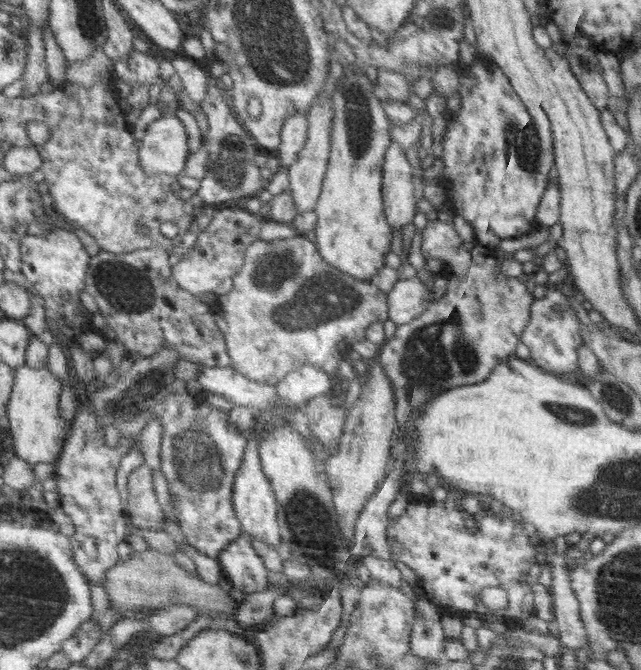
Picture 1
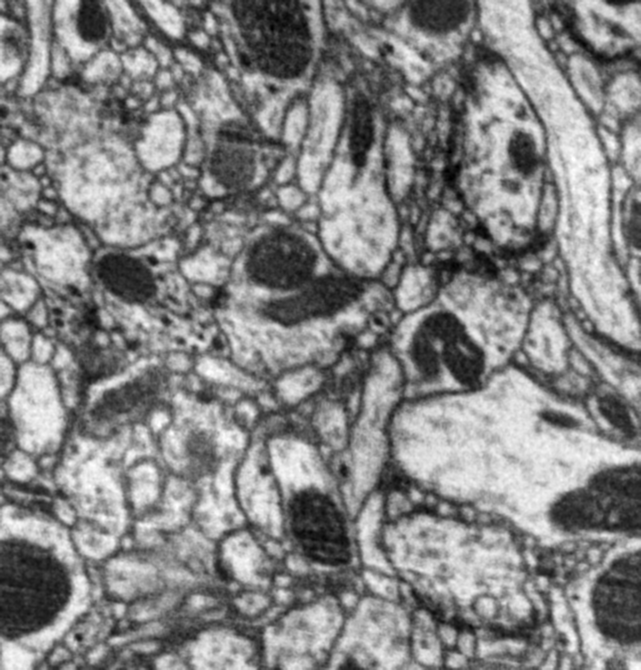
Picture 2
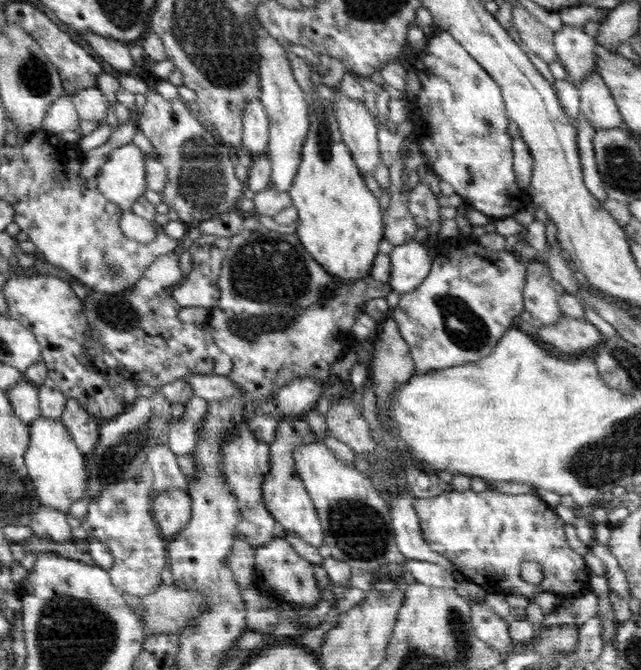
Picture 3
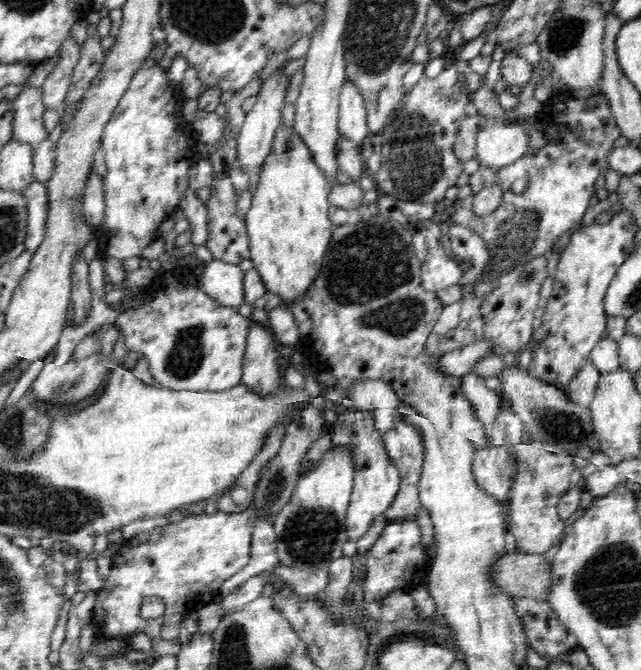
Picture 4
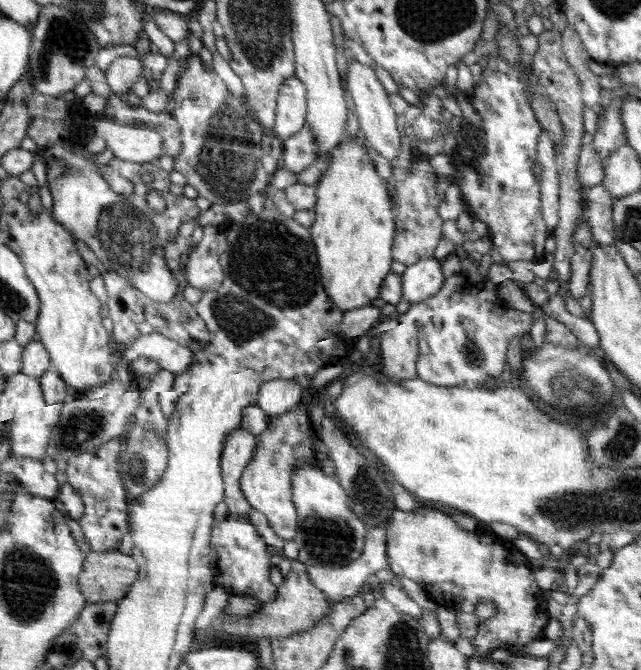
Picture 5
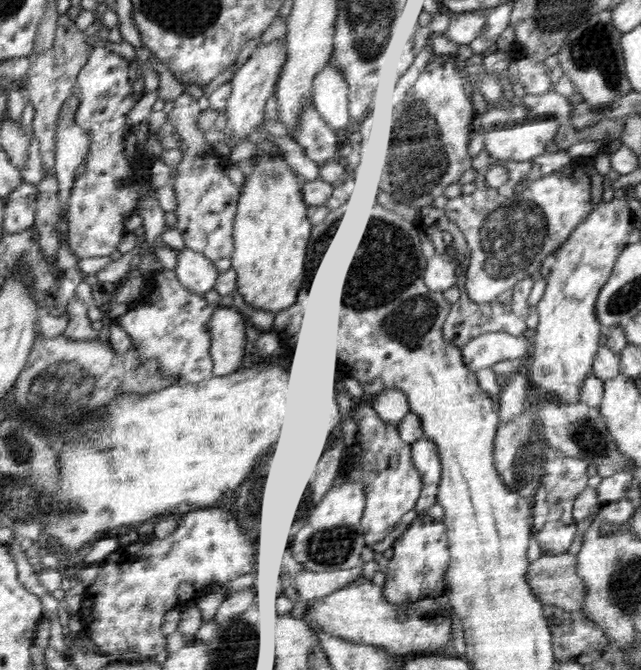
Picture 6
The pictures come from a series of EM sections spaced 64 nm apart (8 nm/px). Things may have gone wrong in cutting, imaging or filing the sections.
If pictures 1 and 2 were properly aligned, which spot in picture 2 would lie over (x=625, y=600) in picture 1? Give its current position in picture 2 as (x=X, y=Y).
(x=621, y=608)

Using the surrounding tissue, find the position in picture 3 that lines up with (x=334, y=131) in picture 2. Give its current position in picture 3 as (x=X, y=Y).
(x=296, y=132)

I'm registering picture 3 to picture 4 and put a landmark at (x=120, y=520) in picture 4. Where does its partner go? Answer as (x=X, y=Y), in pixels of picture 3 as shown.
(x=543, y=483)

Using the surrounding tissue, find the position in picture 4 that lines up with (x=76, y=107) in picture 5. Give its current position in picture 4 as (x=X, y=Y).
(x=565, y=107)

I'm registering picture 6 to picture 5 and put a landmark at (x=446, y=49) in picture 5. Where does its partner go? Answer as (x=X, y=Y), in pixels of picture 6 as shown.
(x=171, y=44)

